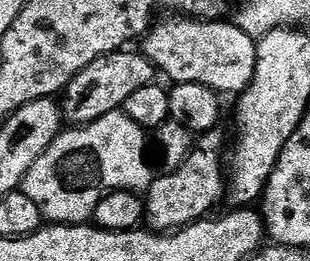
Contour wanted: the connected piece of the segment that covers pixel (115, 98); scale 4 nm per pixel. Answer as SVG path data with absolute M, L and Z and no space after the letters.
M129 52L106 54L104 58L95 59L91 64L87 64L87 68L83 68L83 72L76 74L66 84L59 102L66 123L74 127L85 126L111 112L121 110L127 96L131 96L131 92L136 92L139 88L147 88L147 84L155 81L155 67L144 53L125 53Z

